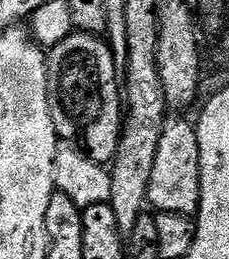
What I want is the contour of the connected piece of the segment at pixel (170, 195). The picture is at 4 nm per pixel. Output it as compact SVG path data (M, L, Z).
M182 115L167 116L162 124L160 143L156 147L156 157L152 163L152 177L148 179L146 188L149 208L158 213L175 213L181 217L193 218L198 212L199 191L200 151L197 128L191 122L189 125Z

